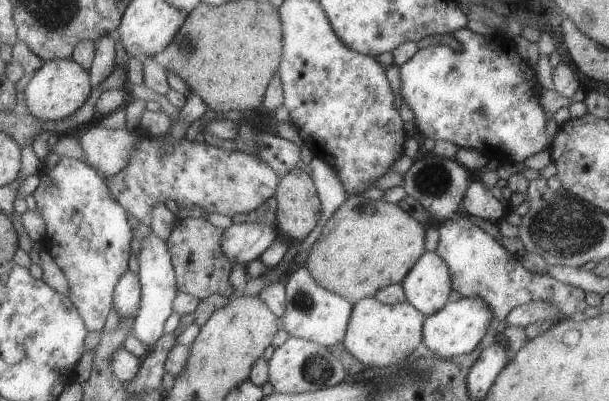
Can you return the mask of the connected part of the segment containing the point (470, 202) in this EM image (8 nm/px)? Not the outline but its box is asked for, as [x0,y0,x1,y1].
[462,181,510,224]

